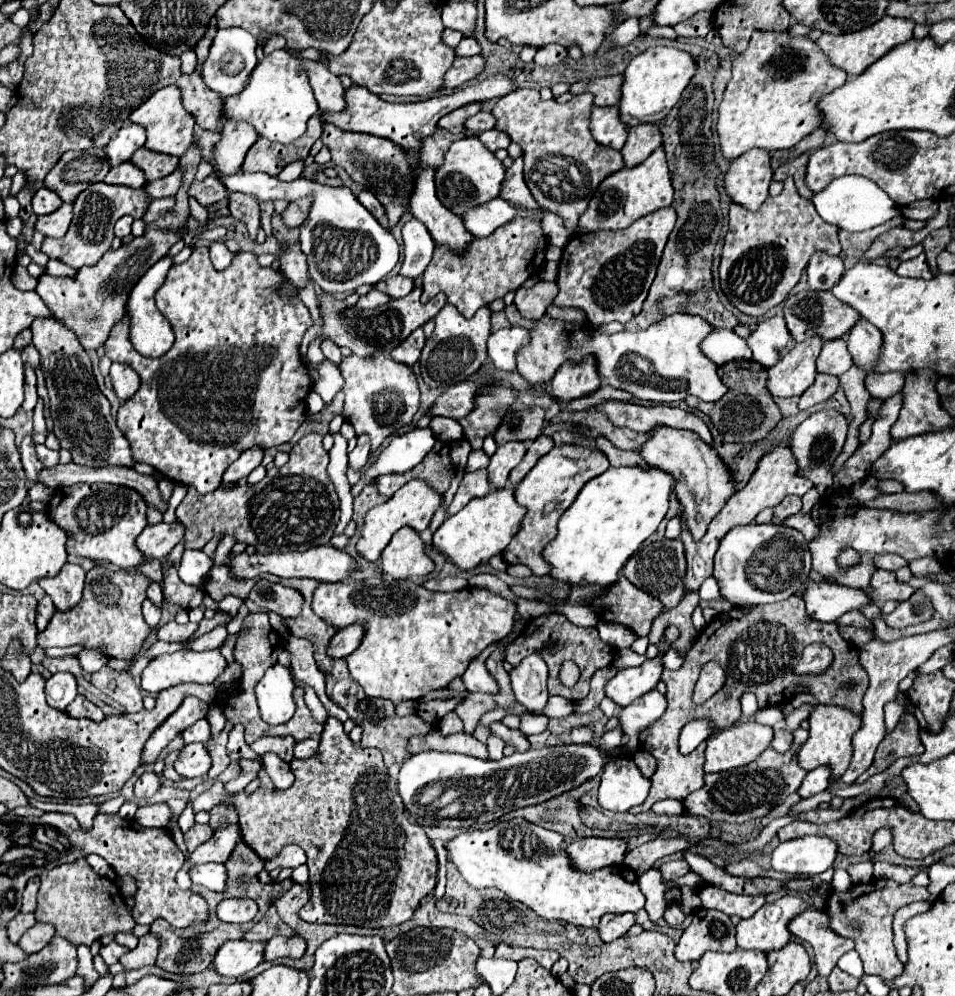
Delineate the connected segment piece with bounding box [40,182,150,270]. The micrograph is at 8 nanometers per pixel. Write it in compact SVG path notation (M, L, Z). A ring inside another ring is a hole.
M104 182L88 186L74 204L74 218L70 224L70 230L66 232L64 238L44 238L42 242L42 252L48 258L56 258L72 268L82 268L82 266L92 266L96 264L104 252L110 250L110 244L114 240L114 224L118 218L130 214L132 218L142 218L146 208L148 208L148 196L144 194L144 188L132 190L128 186L110 186Z

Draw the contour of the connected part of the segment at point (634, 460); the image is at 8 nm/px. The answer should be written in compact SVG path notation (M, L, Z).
M603 436L596 439L596 445L607 456L610 465L613 467L635 465L639 465L642 468L649 467L639 452L620 450L614 447L610 441Z

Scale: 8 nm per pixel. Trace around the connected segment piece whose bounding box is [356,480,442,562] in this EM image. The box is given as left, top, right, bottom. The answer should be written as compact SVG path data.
M410 480L408 484L404 484L388 502L374 506L372 510L366 512L364 516L364 526L360 532L360 540L356 544L356 550L362 558L366 558L368 562L378 562L382 550L388 546L390 538L394 536L396 530L400 530L402 526L410 526L416 532L422 532L428 528L432 514L436 512L438 504L442 500L442 494L434 492L424 480Z

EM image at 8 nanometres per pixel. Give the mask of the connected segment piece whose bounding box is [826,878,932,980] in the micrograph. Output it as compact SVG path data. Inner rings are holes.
M874 878L872 882L866 884L852 884L846 892L838 892L832 888L832 894L826 900L826 914L830 916L830 926L838 936L852 938L856 944L856 952L860 954L864 962L864 974L874 974L880 976L882 980L894 980L902 974L902 962L898 960L894 952L894 934L892 934L892 918L898 908L928 900L932 896L928 888L924 886L914 886L914 884L898 884L894 880L886 878ZM858 920L860 922L860 932L850 928L850 922Z

